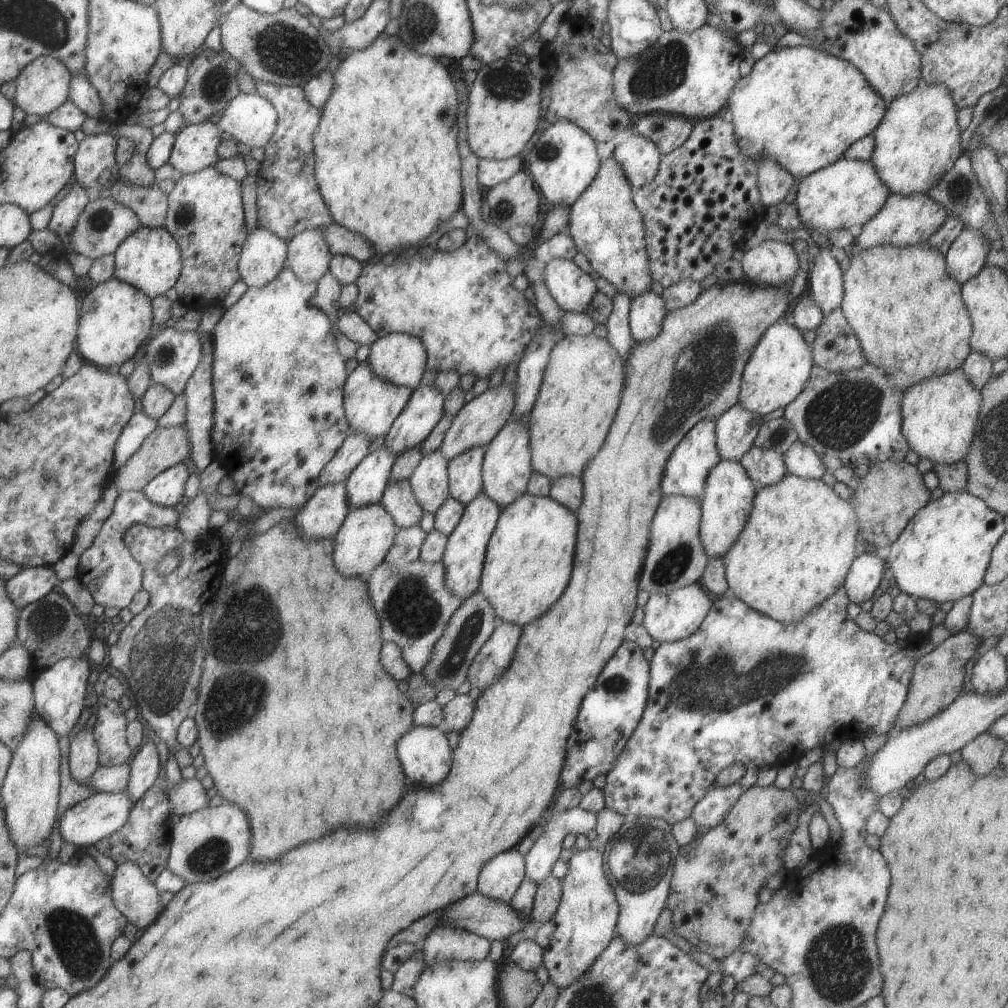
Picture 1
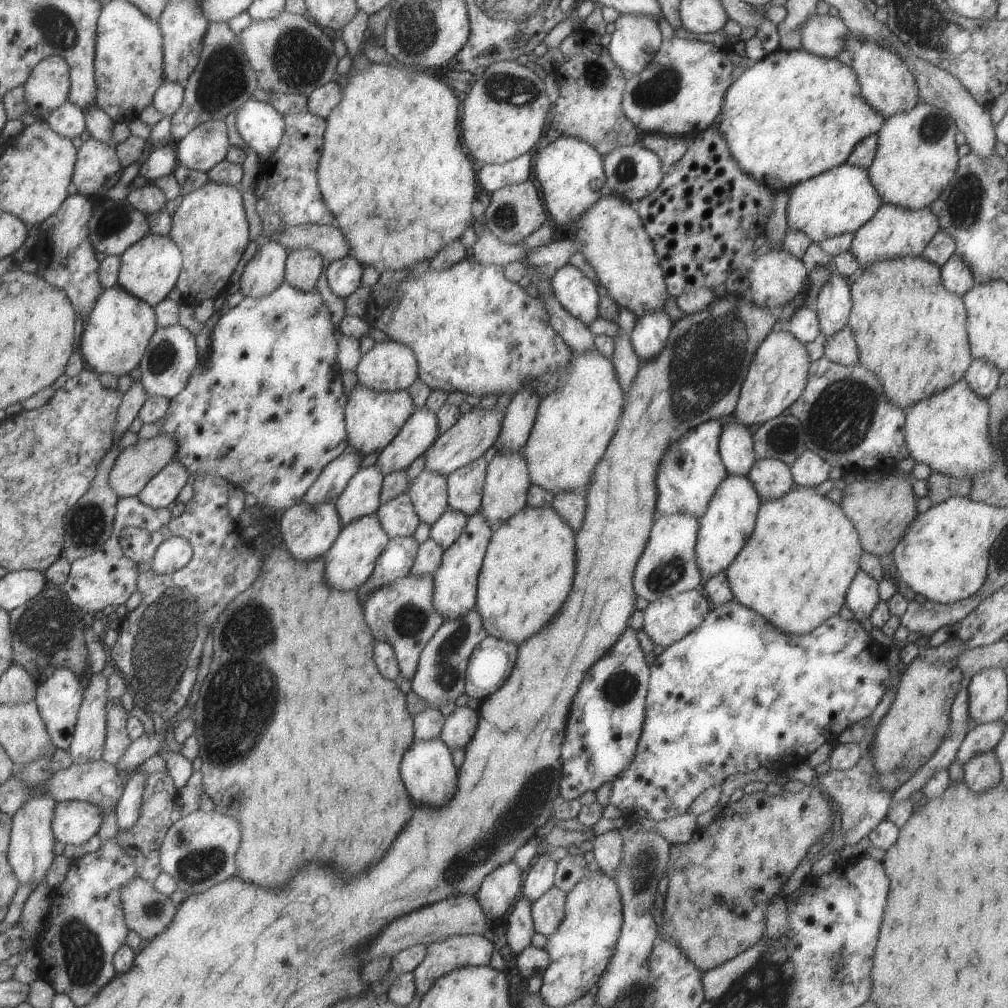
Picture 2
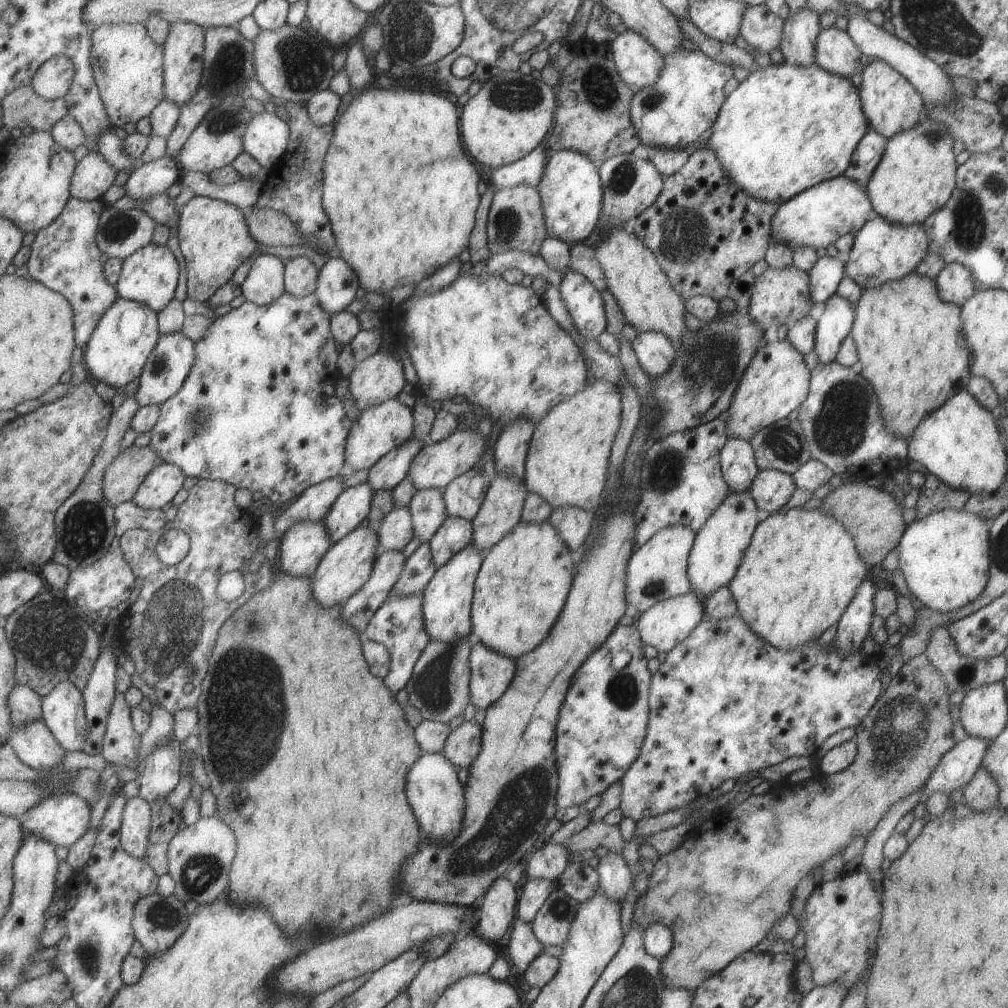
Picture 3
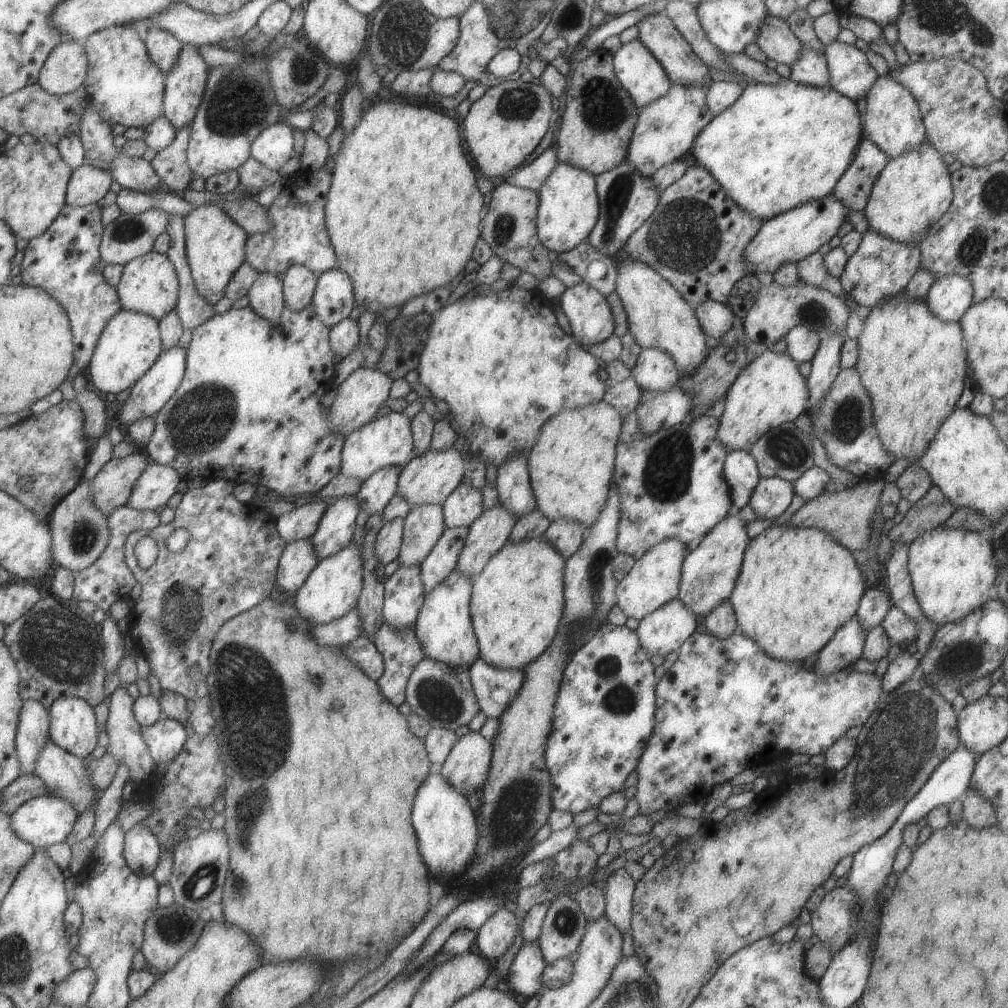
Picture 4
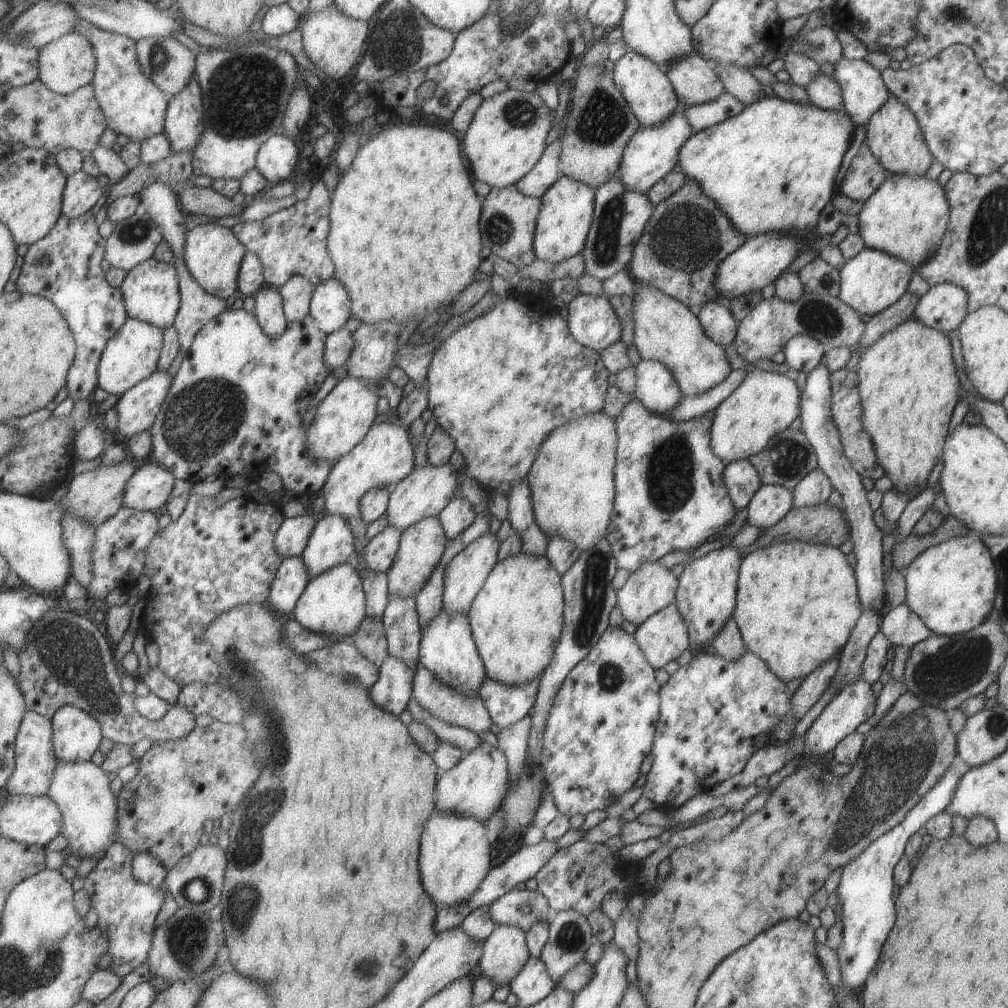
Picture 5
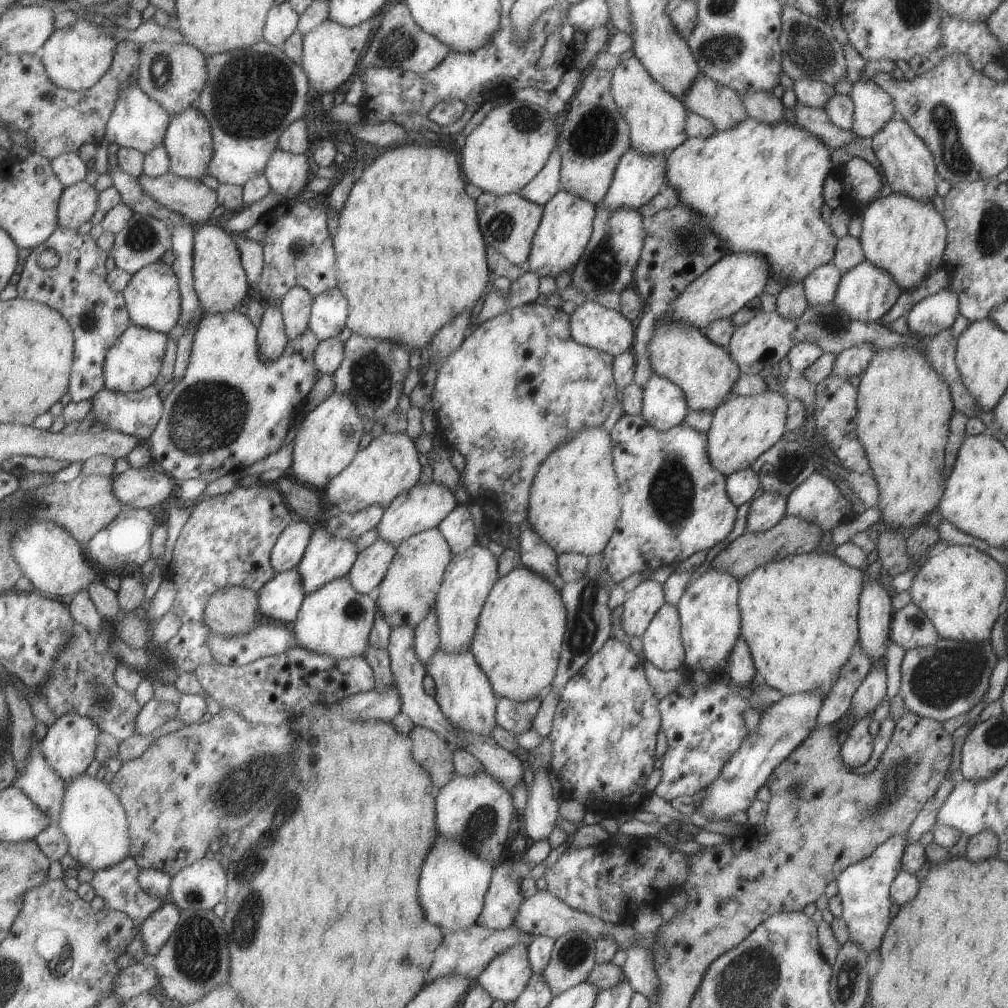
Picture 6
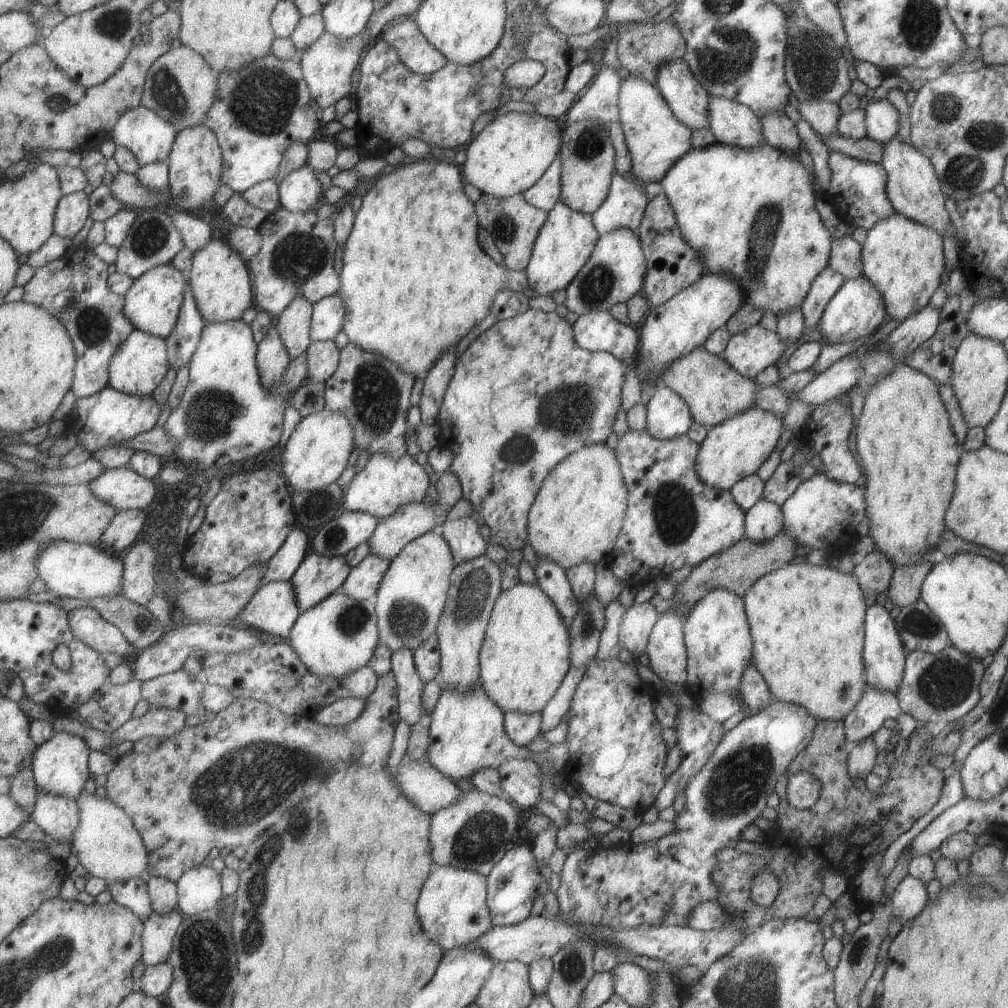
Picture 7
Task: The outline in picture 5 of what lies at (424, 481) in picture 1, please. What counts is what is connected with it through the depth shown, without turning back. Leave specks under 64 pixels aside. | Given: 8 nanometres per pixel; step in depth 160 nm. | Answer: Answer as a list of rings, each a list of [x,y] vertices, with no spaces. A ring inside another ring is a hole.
[[[437,517],[421,519],[414,525],[402,530],[393,563],[386,571],[387,593],[389,596],[411,596],[411,598],[416,598],[417,592],[421,592],[421,586],[427,582],[427,578],[433,572],[437,560],[441,558],[446,539]]]

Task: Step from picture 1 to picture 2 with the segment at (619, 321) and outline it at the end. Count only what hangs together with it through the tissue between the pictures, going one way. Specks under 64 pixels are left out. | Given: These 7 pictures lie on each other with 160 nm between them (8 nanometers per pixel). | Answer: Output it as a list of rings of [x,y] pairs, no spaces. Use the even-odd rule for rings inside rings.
[[[620,329],[618,335],[613,339],[614,351],[610,360],[625,399],[628,397],[628,390],[635,380],[635,375],[640,369],[641,362],[633,352],[629,337],[629,332]]]

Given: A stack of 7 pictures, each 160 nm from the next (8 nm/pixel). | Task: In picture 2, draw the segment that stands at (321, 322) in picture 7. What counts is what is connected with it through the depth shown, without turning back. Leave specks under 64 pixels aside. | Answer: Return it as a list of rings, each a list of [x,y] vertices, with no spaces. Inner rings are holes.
[[[347,255],[330,262],[325,268],[326,281],[333,294],[346,299],[357,287],[362,266]]]

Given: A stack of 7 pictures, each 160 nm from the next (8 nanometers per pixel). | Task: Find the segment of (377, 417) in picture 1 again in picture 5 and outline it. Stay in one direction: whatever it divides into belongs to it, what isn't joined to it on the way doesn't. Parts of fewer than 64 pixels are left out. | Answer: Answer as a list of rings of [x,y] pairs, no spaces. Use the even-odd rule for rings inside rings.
[[[387,422],[372,424],[371,428],[359,444],[355,444],[350,452],[343,454],[329,472],[325,484],[321,488],[326,514],[341,516],[347,522],[351,534],[355,553],[353,558],[363,560],[363,548],[367,544],[367,524],[359,512],[359,498],[369,488],[385,487],[390,489],[396,482],[403,480],[414,469],[414,452],[409,443],[407,430],[399,423],[394,425]],[[367,566],[358,573],[366,600],[365,613],[369,618],[380,618],[387,604],[387,580],[379,580],[383,574],[376,573]]]

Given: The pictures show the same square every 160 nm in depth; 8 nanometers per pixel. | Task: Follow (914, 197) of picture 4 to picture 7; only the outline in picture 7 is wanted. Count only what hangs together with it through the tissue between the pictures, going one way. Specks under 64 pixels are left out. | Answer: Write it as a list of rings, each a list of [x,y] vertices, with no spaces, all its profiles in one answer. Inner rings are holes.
[[[895,212],[886,219],[876,221],[867,231],[866,239],[860,246],[862,254],[861,275],[874,284],[874,287],[880,292],[886,315],[889,316],[890,320],[900,323],[919,309],[927,306],[931,294],[943,281],[945,260],[943,260],[941,239],[942,236],[933,229],[917,224]]]

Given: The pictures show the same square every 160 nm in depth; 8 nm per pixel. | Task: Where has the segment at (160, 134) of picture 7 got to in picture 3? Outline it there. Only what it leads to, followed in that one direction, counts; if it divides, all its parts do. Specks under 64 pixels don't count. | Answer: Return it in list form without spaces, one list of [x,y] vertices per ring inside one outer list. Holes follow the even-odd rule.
[[[137,23],[101,25],[90,34],[90,69],[113,129],[149,116],[164,100],[162,48]]]

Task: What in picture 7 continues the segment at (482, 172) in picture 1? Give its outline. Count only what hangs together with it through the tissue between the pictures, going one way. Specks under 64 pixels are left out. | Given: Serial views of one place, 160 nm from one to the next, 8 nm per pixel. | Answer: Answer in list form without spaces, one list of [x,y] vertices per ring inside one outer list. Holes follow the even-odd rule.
[[[555,157],[544,170],[541,178],[520,195],[527,201],[527,204],[548,213],[560,200],[560,176],[561,161]]]

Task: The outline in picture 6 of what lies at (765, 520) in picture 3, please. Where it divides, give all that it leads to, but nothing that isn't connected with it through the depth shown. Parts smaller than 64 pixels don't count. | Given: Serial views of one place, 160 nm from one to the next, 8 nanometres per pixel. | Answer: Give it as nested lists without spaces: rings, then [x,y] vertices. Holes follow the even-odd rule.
[[[803,553],[771,561],[757,567],[738,580],[738,607],[740,612],[740,636],[747,643],[753,666],[762,682],[779,690],[783,695],[794,695],[802,692],[818,693],[824,698],[838,679],[840,668],[847,662],[851,649],[858,642],[858,598],[862,589],[862,570],[841,562],[831,553]]]

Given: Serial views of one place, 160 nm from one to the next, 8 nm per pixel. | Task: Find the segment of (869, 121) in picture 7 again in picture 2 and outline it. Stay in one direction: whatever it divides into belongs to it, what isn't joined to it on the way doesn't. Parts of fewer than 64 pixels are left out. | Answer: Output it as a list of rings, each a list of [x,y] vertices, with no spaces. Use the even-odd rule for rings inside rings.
[[[813,15],[800,28],[802,49],[805,52],[826,59],[836,59],[844,50],[848,30],[843,21],[831,15]]]

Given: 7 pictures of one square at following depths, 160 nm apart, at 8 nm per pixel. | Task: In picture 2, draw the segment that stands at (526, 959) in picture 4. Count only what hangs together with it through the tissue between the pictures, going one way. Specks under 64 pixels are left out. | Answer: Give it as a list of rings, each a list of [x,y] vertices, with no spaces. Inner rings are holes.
[[[520,897],[513,904],[511,914],[507,916],[506,943],[511,952],[517,956],[530,945],[534,934],[533,921],[530,915],[530,902]]]

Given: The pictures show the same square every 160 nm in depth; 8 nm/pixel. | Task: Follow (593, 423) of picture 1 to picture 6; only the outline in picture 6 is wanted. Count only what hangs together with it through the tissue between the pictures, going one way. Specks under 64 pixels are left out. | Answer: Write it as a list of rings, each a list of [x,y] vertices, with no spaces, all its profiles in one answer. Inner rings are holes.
[[[602,427],[584,428],[540,462],[528,494],[526,524],[557,555],[577,553],[590,557],[601,553],[613,534],[620,515],[620,498],[619,483],[612,465],[610,435]]]

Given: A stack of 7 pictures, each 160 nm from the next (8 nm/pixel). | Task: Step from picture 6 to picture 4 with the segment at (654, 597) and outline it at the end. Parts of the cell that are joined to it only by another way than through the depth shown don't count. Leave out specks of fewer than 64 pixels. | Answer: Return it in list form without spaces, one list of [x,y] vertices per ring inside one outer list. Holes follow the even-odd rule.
[[[665,539],[650,548],[632,565],[629,572],[614,588],[615,605],[627,616],[641,620],[656,608],[678,595],[681,565],[684,561],[685,545],[677,539]]]

